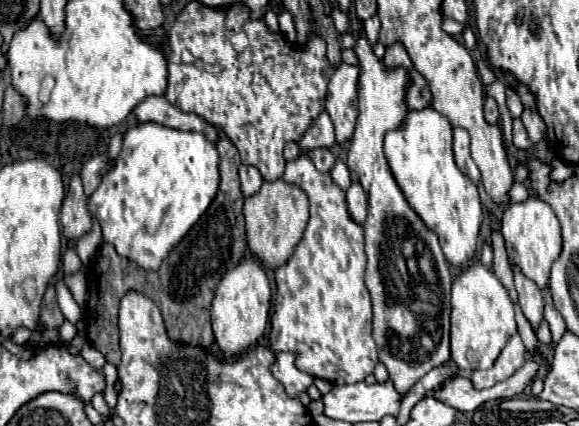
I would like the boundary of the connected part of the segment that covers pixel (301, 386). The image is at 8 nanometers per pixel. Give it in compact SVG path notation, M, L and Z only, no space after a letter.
M276 353L276 363L272 365L272 373L286 387L286 393L292 397L300 395L314 381L310 373L302 373L294 365L294 353Z

